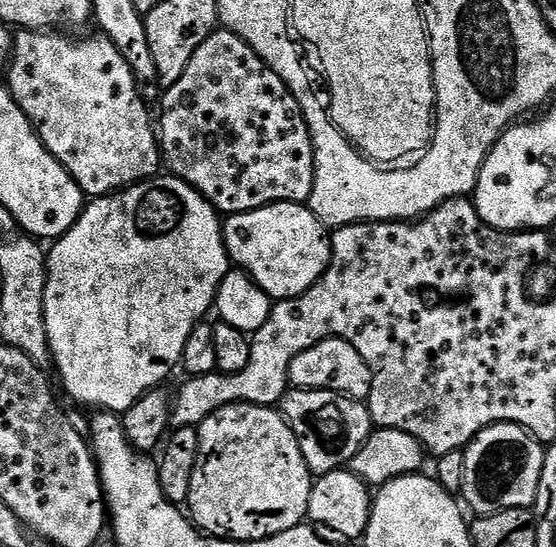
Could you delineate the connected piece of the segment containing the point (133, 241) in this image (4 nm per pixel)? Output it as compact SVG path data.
M163 176L155 177L153 180L147 181L145 185L139 184L137 186L129 186L126 190L120 190L116 194L111 194L104 198L95 198L83 209L81 217L78 218L74 227L72 227L67 234L63 234L61 238L57 239L53 243L54 246L49 247L48 257L46 259L47 264L47 290L44 292L44 304L43 304L43 314L44 320L47 324L48 338L50 340L51 354L54 357L54 365L56 367L56 374L62 377L62 386L79 402L82 406L95 406L93 409L98 412L109 412L111 414L123 415L127 410L131 410L136 404L136 400L143 398L148 391L157 390L163 385L162 381L169 376L170 373L175 369L179 369L180 363L182 361L182 353L184 352L184 344L188 340L188 336L192 336L192 328L196 328L198 323L203 321L207 317L206 313L211 313L212 307L215 305L218 289L220 284L224 280L224 276L230 273L232 269L232 263L230 260L230 253L226 250L226 236L224 233L224 222L220 217L217 210L215 210L214 205L210 203L203 195L200 193L195 186L190 186L185 182L183 178L175 178L173 176Z

